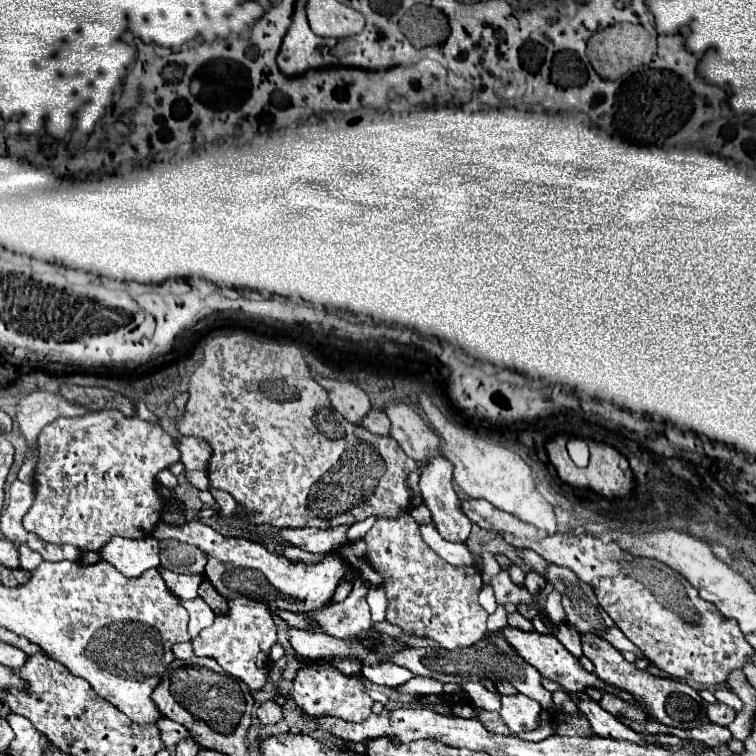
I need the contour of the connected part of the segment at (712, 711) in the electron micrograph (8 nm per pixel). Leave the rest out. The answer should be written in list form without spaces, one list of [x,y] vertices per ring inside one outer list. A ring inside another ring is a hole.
[[[713,702],[705,708],[705,716],[709,718],[709,722],[713,724],[719,724],[719,726],[727,726],[735,720],[737,712],[733,708],[729,708],[727,704],[721,704],[721,702]]]

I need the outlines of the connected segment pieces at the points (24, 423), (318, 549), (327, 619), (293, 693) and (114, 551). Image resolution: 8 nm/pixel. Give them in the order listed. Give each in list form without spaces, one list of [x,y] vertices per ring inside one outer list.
[[[37,390],[21,398],[17,406],[17,420],[21,426],[21,432],[31,446],[37,442],[37,434],[43,426],[53,422],[59,416],[83,416],[87,414],[89,408],[81,404],[71,404],[67,402],[61,394]]]
[[[335,526],[335,528],[285,528],[281,530],[281,540],[299,546],[301,550],[313,554],[325,554],[337,550],[347,544],[347,530],[349,526]]]
[[[357,578],[353,582],[351,594],[337,604],[327,606],[327,610],[319,610],[311,614],[315,622],[315,630],[323,630],[335,638],[343,640],[353,640],[359,638],[363,632],[371,630],[371,614],[369,614],[369,604],[367,604],[367,592],[371,584],[365,582],[363,578]]]
[[[301,668],[297,670],[293,686],[289,688],[289,696],[313,720],[321,716],[333,716],[345,722],[363,722],[371,716],[373,708],[373,698],[365,692],[361,672],[345,676],[343,672],[335,672],[331,668]]]
[[[115,536],[111,538],[111,542],[107,542],[107,546],[103,546],[99,554],[105,562],[113,564],[121,574],[135,578],[145,570],[159,566],[159,540],[155,540],[153,536],[139,540]]]

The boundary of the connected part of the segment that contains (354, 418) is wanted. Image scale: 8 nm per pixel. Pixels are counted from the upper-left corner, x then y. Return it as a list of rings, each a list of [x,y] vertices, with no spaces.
[[[313,374],[313,378],[327,390],[331,406],[341,412],[349,422],[361,424],[361,418],[369,412],[369,396],[353,382],[335,380],[321,374]]]

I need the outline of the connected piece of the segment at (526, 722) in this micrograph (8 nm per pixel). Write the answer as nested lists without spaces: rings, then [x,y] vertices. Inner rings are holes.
[[[523,694],[513,696],[501,696],[501,716],[507,722],[509,730],[517,732],[531,732],[539,728],[539,714],[541,704],[537,700],[531,700]]]

